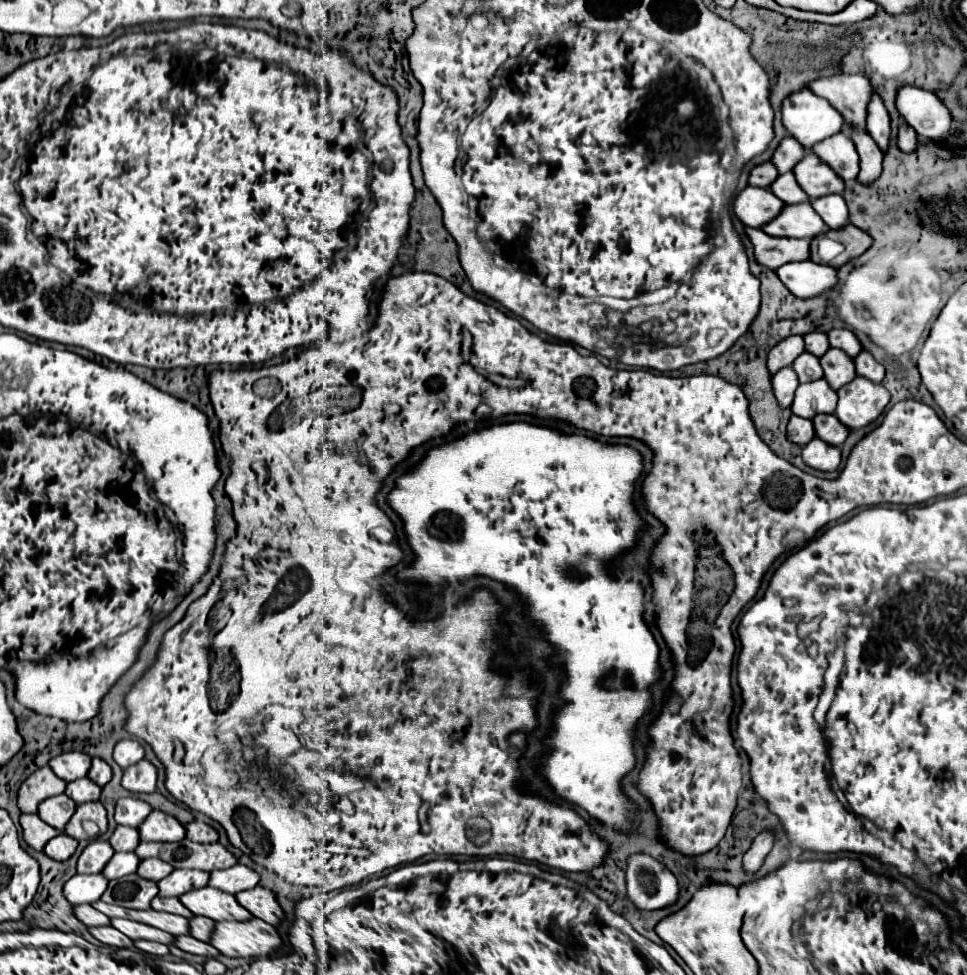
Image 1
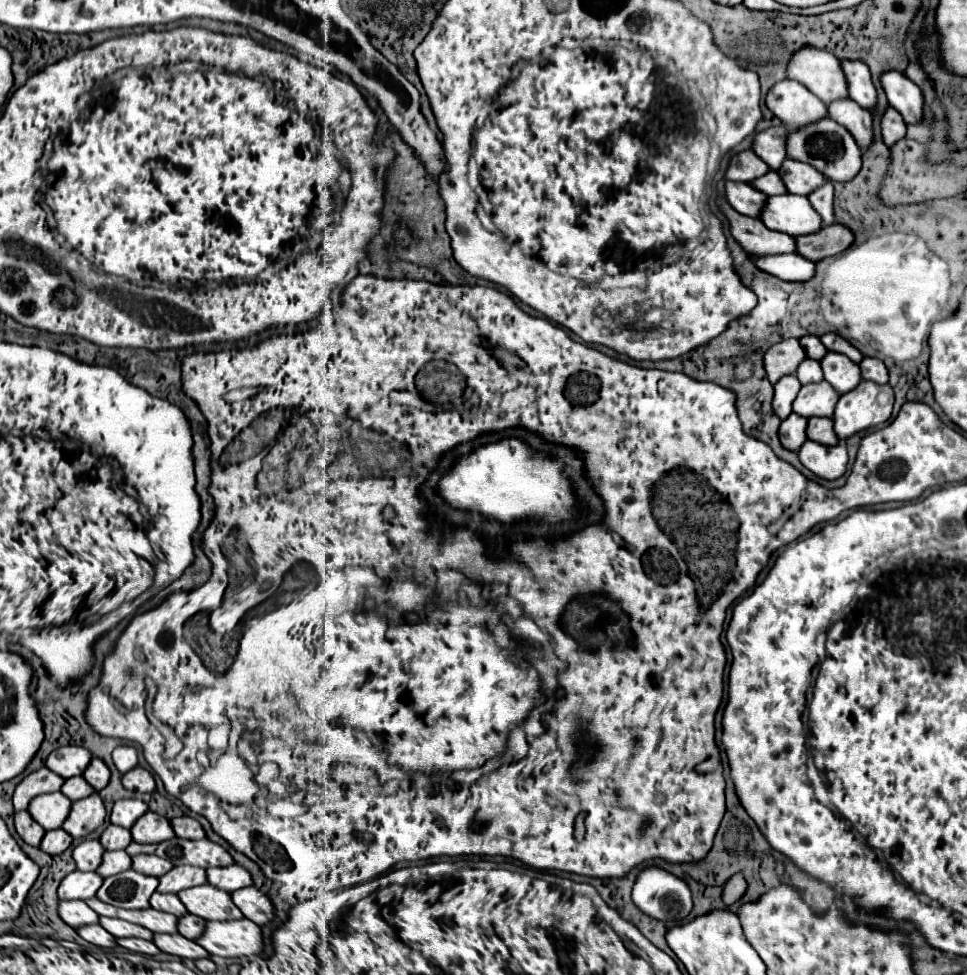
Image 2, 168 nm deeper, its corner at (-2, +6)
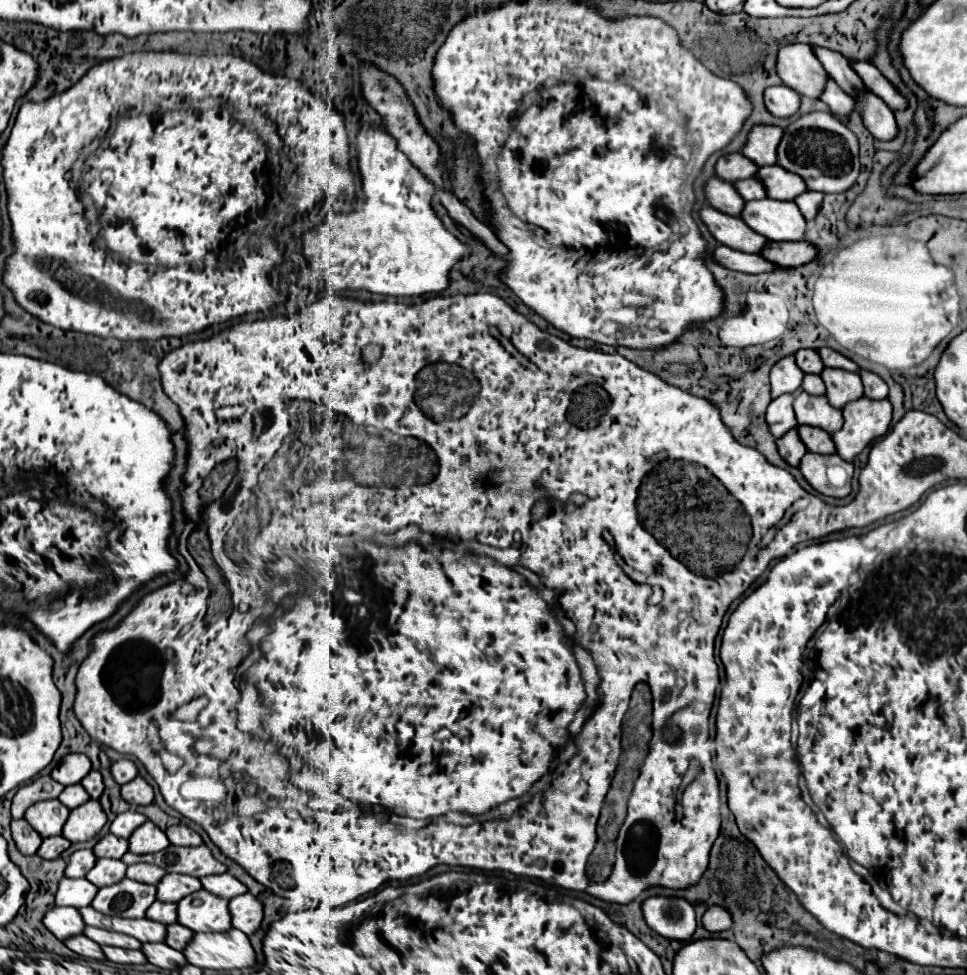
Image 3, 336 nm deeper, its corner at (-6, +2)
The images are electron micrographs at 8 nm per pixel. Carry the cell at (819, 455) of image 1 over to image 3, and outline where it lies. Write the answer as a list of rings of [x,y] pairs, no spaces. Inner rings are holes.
[[[806,454],[800,462],[800,472],[806,478],[806,482],[824,496],[844,498],[852,490],[854,465],[844,462],[838,454],[830,454],[830,456]]]

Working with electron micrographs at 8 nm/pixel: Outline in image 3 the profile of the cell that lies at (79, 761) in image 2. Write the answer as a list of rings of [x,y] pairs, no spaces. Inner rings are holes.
[[[68,754],[52,770],[52,778],[62,786],[70,786],[70,784],[78,784],[90,770],[92,766],[88,758],[84,758],[84,754]]]

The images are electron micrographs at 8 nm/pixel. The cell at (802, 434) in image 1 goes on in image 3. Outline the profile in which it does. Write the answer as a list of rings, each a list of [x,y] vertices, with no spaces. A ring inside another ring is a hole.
[[[796,428],[790,430],[788,434],[784,434],[782,438],[776,440],[776,446],[778,446],[778,454],[790,464],[790,466],[798,466],[802,456],[806,454],[806,448],[804,444],[800,442],[800,438],[796,438]]]

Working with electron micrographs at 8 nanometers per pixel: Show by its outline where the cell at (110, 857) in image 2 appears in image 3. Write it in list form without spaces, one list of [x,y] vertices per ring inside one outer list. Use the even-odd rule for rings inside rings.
[[[100,858],[100,860],[96,860],[94,868],[86,874],[86,878],[94,886],[102,888],[102,886],[110,886],[110,884],[120,882],[124,878],[124,874],[126,874],[126,864],[122,860],[110,860],[110,858],[104,860],[104,858]]]

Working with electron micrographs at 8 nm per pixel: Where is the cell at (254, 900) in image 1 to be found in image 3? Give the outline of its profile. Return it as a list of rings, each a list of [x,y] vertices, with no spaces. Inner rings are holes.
[[[242,894],[230,900],[230,914],[232,914],[232,928],[254,934],[262,922],[262,904],[250,894]]]

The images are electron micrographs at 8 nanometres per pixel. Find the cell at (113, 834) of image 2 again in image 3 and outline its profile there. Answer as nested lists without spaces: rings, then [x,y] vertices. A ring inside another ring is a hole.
[[[106,834],[92,850],[96,858],[122,858],[128,852],[128,840],[122,840],[114,834]]]

